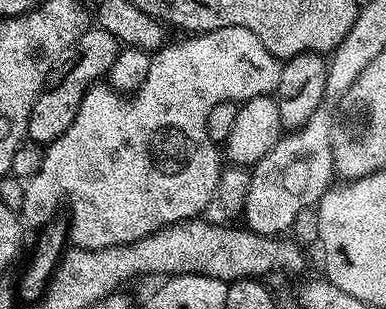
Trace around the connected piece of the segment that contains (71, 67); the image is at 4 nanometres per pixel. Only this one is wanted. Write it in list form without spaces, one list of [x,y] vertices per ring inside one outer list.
[[[96,27],[85,28],[67,59],[62,60],[49,74],[39,99],[35,99],[35,107],[31,107],[27,134],[30,142],[41,147],[48,146],[49,142],[63,135],[67,127],[71,127],[71,119],[75,119],[75,111],[83,95],[90,85],[100,82],[108,74],[111,63],[115,63],[118,48],[118,41],[107,31]]]

